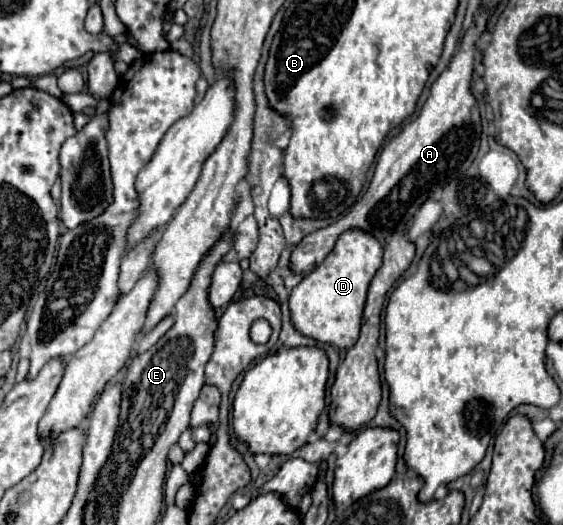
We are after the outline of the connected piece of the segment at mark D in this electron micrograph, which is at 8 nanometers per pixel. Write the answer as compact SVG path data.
M347 230L339 236L327 258L309 272L291 292L289 310L295 330L337 350L351 348L359 338L365 296L371 278L381 266L383 248L379 240L361 230Z

